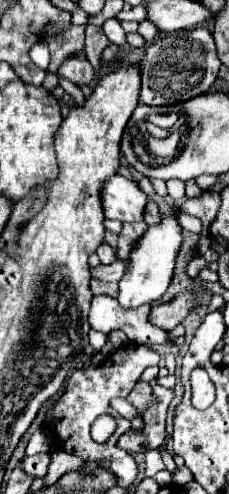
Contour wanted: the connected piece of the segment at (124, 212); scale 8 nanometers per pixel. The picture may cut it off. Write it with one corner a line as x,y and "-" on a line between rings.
116,174
106,182
106,190
102,190
102,206
106,218
120,222
142,222
146,210
148,196
140,190
140,186

